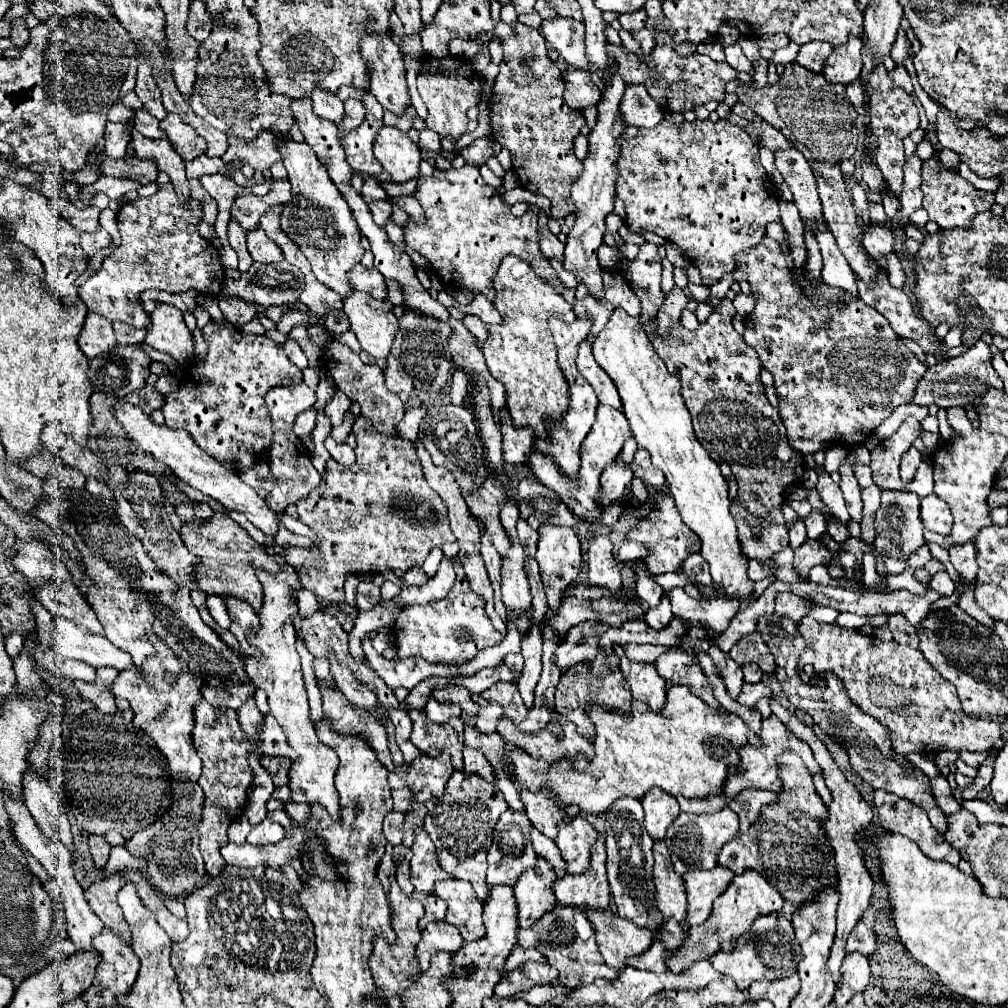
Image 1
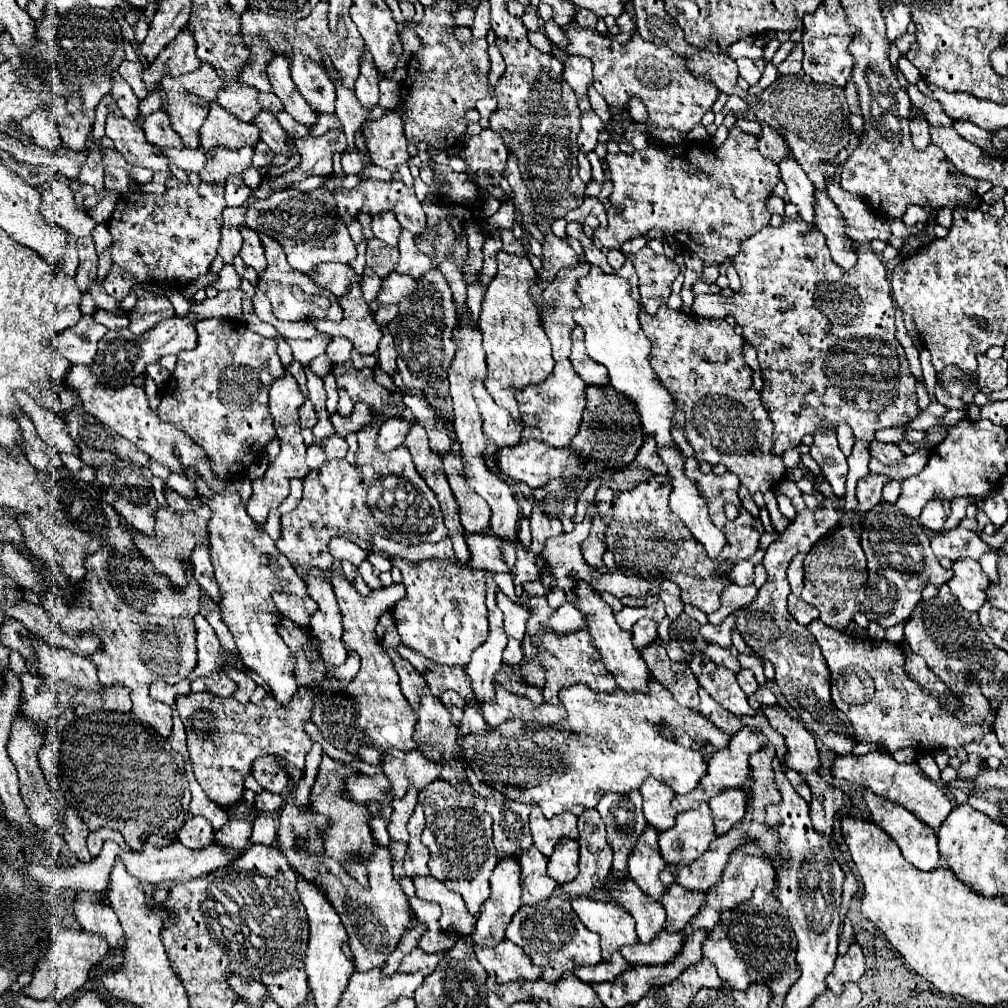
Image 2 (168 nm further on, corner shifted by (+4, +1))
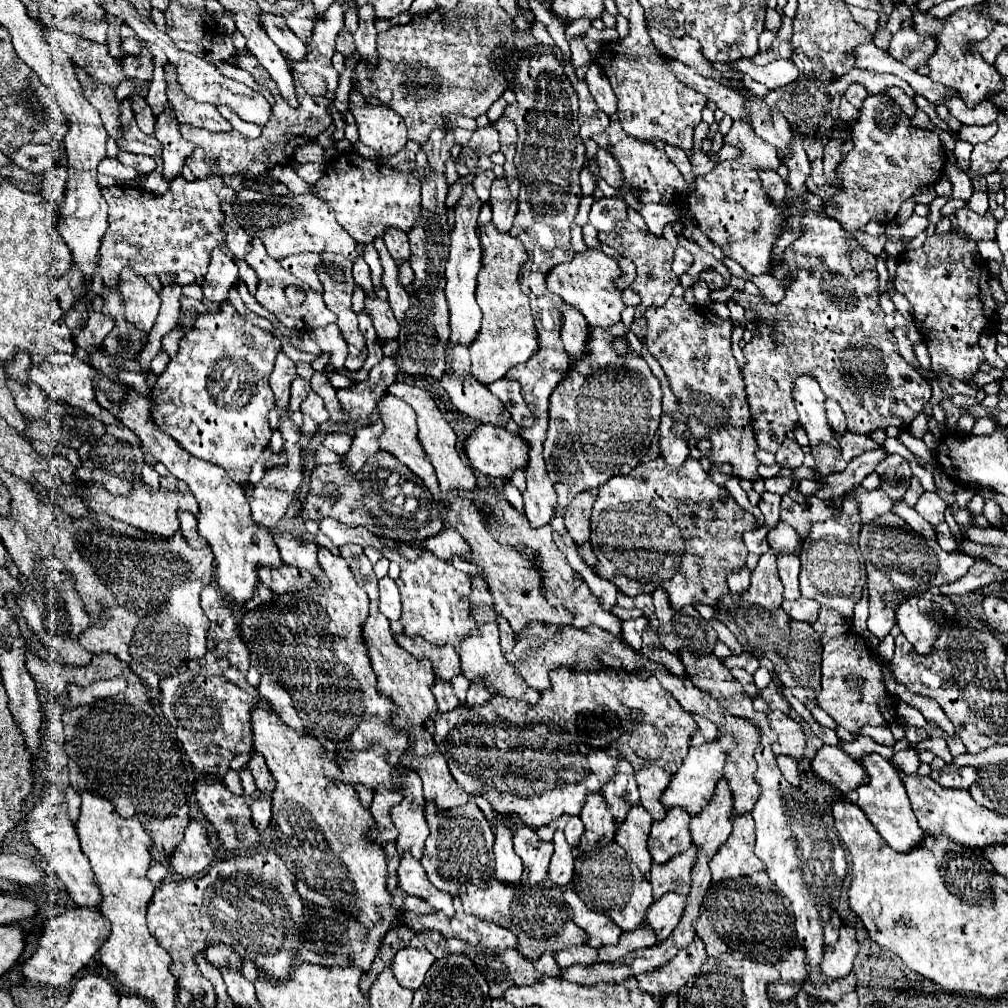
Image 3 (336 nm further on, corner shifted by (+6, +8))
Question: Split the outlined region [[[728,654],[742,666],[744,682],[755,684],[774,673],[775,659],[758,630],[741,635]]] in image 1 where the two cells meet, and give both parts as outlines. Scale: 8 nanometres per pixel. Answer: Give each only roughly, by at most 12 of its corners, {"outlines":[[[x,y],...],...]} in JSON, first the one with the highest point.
{"outlines":[[[758,630],[741,635],[728,654],[765,676],[775,659]],[[756,664],[743,665],[744,682],[762,681],[765,676]]]}

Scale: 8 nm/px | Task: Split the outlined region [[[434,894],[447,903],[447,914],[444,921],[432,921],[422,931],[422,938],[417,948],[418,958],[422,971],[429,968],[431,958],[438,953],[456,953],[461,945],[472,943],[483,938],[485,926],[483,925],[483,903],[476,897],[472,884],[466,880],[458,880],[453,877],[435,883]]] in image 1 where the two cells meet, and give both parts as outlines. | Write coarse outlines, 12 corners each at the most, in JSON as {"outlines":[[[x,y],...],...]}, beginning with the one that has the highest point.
{"outlines":[[[435,883],[447,903],[444,921],[464,942],[483,938],[483,903],[472,884]],[[432,921],[417,948],[422,971],[438,953],[456,953],[464,940],[455,925]]]}

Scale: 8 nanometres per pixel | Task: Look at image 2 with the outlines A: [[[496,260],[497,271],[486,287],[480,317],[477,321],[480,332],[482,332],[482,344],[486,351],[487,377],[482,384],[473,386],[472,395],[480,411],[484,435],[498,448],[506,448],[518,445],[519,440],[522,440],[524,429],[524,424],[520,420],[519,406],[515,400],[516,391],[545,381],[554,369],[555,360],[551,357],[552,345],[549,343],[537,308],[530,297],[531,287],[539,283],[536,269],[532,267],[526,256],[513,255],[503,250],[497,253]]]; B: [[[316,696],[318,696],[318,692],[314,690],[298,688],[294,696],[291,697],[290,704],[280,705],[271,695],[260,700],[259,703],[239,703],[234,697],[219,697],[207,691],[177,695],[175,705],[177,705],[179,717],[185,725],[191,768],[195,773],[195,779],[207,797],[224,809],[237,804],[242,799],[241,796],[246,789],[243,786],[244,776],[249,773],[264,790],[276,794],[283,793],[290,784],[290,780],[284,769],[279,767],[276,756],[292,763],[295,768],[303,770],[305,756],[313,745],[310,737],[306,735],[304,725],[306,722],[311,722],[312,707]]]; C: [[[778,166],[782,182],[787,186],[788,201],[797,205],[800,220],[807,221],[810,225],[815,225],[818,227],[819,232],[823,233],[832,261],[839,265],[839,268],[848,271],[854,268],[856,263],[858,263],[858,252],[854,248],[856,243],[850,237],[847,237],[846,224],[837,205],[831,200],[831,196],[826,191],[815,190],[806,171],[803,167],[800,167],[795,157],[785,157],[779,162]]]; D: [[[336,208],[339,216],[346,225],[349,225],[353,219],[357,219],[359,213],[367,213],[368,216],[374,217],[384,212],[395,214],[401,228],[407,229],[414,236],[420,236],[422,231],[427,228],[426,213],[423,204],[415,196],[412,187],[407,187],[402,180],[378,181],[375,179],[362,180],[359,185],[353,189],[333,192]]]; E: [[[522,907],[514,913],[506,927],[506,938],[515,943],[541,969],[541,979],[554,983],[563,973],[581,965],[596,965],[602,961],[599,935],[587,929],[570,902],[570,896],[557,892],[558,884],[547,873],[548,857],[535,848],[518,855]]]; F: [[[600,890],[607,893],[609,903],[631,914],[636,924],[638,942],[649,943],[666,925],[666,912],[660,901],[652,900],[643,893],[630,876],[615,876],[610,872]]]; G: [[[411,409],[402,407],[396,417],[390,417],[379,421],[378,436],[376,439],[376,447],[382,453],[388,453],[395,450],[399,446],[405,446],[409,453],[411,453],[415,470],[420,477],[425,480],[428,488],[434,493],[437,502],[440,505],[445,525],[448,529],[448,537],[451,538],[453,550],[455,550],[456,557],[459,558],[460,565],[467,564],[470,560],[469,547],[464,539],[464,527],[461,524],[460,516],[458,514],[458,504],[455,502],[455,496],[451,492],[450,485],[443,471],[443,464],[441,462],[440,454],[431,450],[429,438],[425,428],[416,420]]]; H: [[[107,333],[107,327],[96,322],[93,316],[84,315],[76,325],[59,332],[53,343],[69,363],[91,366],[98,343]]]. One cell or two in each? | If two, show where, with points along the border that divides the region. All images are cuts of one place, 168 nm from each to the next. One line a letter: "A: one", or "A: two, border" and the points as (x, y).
A: two, border (482, 383), (490, 398), (519, 420)
B: two, border (275, 756), (266, 754), (258, 757), (251, 764), (251, 773)
C: two, border (815, 190), (813, 192), (814, 224)
D: one
E: two, border (557, 892), (551, 893), (534, 904), (522, 905)
F: one
G: two, border (397, 416), (410, 423), (409, 431), (402, 443), (403, 445)
H: one

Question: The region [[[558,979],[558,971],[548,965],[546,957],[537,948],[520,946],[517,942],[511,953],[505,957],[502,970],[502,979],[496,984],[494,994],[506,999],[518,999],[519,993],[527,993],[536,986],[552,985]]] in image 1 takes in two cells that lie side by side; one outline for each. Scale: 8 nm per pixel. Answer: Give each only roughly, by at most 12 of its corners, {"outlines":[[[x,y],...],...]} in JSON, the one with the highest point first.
{"outlines":[[[517,942],[505,957],[502,977],[523,963],[548,965],[537,948]],[[523,963],[496,984],[494,994],[518,999],[536,986],[552,985],[558,971]]]}

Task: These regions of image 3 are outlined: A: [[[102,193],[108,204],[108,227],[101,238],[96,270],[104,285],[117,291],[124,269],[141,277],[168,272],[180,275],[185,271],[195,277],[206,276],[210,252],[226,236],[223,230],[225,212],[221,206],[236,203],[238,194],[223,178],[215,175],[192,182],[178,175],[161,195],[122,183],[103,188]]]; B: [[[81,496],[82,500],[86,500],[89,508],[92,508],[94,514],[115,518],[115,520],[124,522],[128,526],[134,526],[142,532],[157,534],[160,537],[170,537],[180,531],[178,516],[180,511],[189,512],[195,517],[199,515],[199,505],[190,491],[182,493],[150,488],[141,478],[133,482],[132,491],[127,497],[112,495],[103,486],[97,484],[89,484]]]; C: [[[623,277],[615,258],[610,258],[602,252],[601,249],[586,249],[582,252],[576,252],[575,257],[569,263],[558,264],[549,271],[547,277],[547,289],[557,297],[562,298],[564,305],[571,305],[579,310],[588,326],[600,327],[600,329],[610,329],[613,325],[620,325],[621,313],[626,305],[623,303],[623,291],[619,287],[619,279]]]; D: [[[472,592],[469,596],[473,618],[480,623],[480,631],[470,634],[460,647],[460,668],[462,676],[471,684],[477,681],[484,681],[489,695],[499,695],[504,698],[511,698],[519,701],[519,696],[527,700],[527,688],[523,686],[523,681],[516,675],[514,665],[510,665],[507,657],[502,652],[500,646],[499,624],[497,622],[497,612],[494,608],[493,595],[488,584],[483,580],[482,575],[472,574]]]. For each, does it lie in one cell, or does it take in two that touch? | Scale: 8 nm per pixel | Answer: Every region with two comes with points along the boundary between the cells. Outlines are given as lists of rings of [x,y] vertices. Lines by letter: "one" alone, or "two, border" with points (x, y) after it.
A: one
B: one
C: one
D: one

